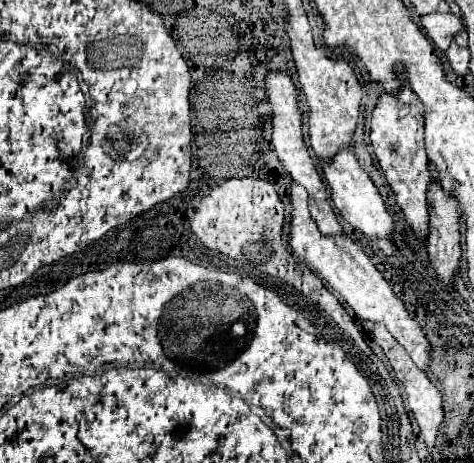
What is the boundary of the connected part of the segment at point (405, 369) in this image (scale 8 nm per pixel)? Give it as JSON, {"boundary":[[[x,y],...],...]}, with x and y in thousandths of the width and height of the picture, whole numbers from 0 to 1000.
{"boundary":[[[791,700],[787,713],[787,734],[800,743],[800,752],[812,760],[812,773],[821,778],[829,803],[833,803],[833,816],[842,821],[842,829],[850,834],[854,842],[854,855],[859,855],[859,877],[863,886],[871,890],[880,916],[884,916],[884,929],[888,929],[888,946],[897,950],[901,963],[914,963],[918,959],[918,946],[922,946],[922,933],[930,924],[930,911],[935,911],[935,877],[930,877],[930,847],[909,829],[909,821],[897,812],[892,799],[884,799],[871,778],[863,773],[863,765],[854,760],[854,752],[842,747],[838,734],[829,734],[829,726],[821,726],[816,708],[808,700]]]}

